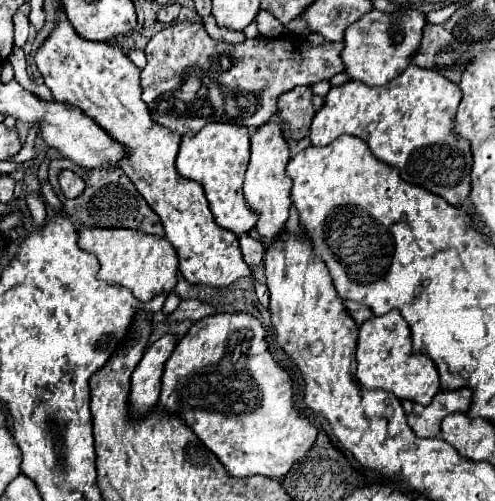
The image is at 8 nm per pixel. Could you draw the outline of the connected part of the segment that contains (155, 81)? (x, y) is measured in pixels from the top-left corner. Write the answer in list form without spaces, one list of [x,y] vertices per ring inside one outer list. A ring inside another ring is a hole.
[[[174,22],[166,30],[154,34],[146,46],[148,64],[142,70],[142,88],[144,88],[144,102],[152,112],[152,118],[180,134],[188,134],[190,130],[196,132],[208,122],[228,122],[240,126],[254,126],[266,124],[272,114],[276,114],[280,94],[302,86],[302,84],[316,84],[322,80],[330,80],[334,74],[344,72],[344,64],[340,58],[344,44],[342,42],[322,42],[312,46],[308,40],[300,38],[268,38],[268,40],[244,40],[242,44],[230,46],[222,40],[212,40],[202,22]],[[218,56],[228,58],[228,70],[216,70],[214,58]]]

